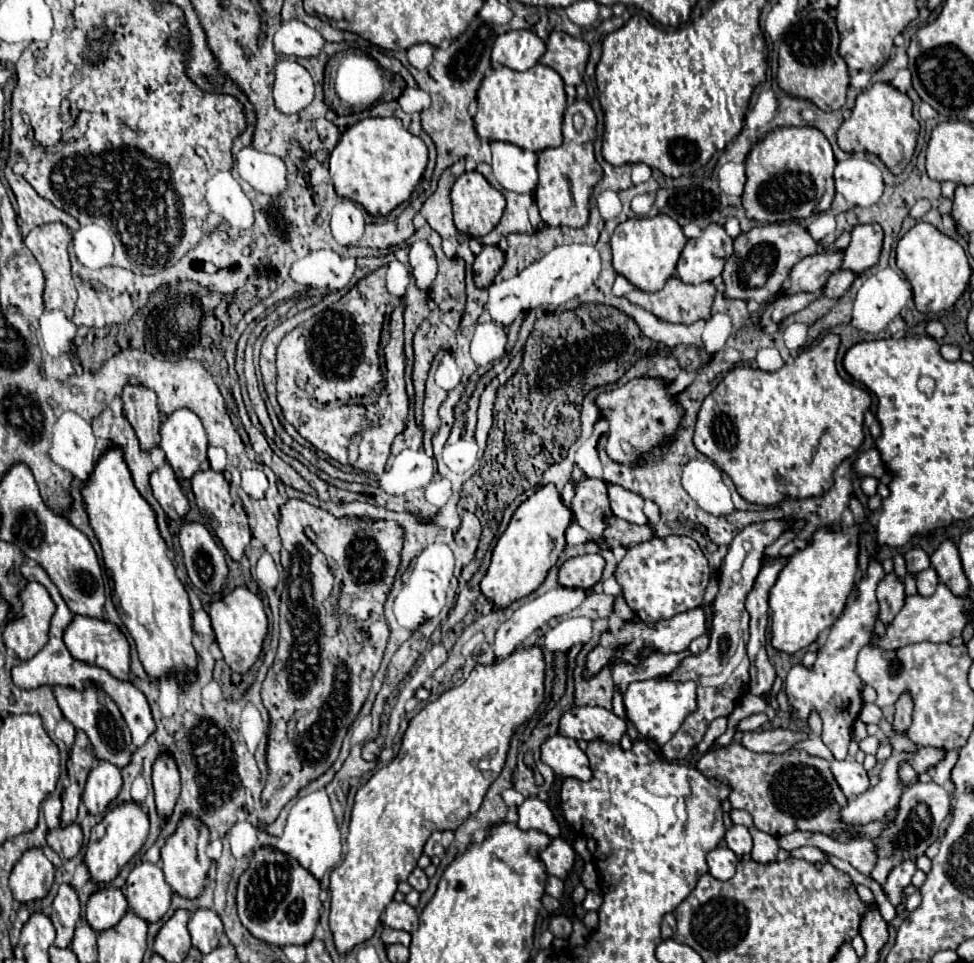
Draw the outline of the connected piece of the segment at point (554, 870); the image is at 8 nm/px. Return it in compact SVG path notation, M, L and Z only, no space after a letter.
M555 838L555 840L539 854L539 858L545 862L547 872L549 872L551 876L561 878L561 880L565 880L565 878L569 876L573 864L575 864L575 852L573 852L573 848L571 848L565 840L561 840L561 838Z

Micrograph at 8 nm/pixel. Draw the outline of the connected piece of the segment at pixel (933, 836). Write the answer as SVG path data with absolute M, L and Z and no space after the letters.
M917 782L917 784L911 784L903 792L903 796L899 800L897 818L893 820L893 824L889 824L889 828L885 828L881 838L875 840L879 860L877 860L871 876L877 884L881 884L881 886L885 884L889 868L893 868L893 864L897 864L897 860L905 860L905 856L917 858L919 854L923 854L927 850L927 846L931 846L939 838L941 826L949 814L949 804L951 804L951 794L935 782Z

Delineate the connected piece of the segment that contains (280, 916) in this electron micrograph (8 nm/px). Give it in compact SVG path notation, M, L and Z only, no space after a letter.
M259 848L237 886L237 912L243 926L259 940L273 946L307 946L319 922L319 882L291 856Z

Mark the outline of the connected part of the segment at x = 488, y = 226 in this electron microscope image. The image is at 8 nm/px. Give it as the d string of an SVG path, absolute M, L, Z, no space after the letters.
M465 172L463 176L457 178L453 190L451 190L451 200L453 200L453 220L459 232L465 232L469 236L481 238L489 234L501 220L501 214L505 210L505 198L499 190L495 190L483 174L475 172Z

